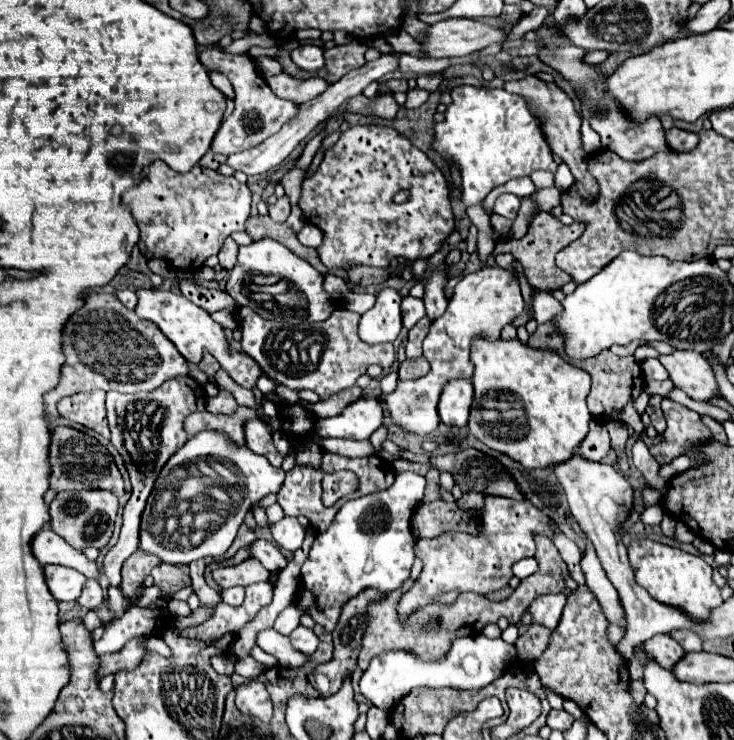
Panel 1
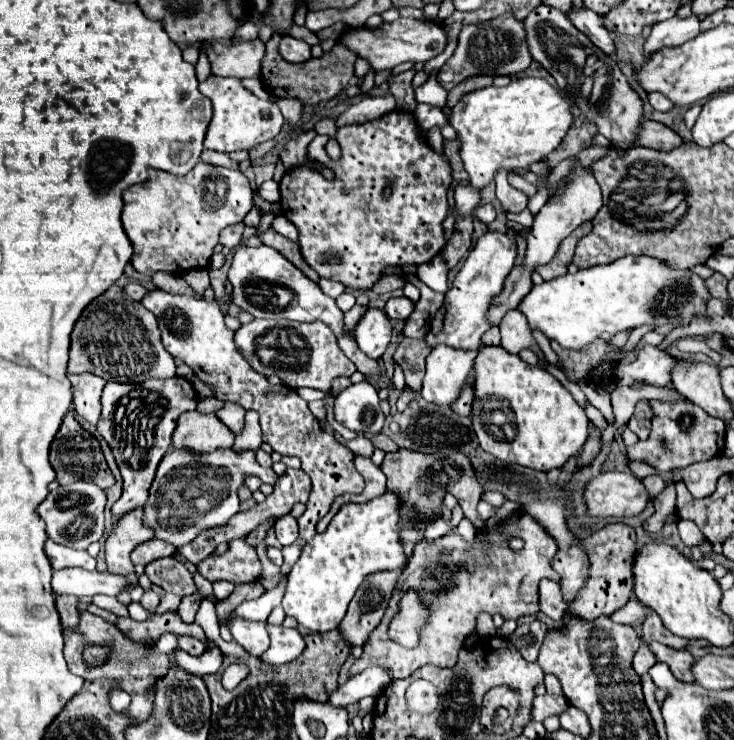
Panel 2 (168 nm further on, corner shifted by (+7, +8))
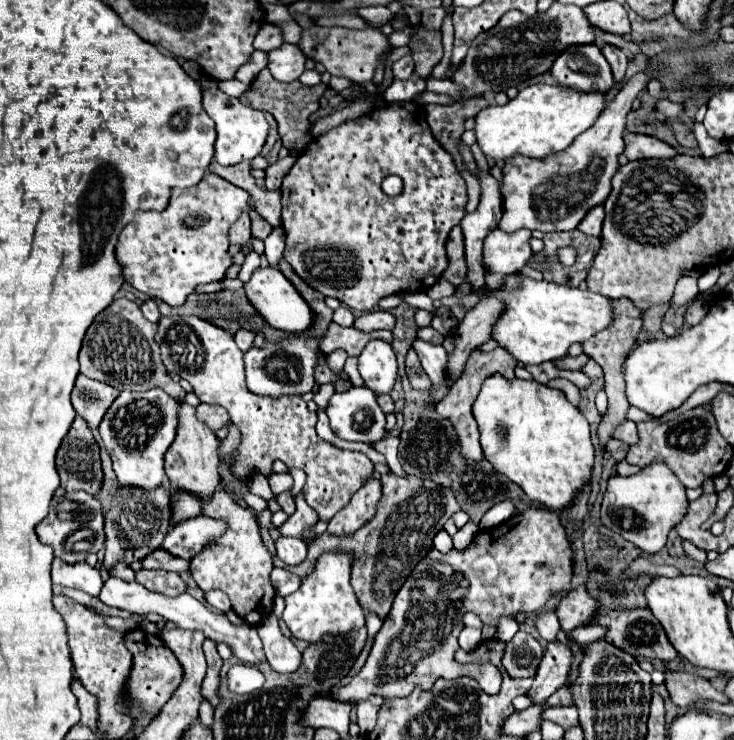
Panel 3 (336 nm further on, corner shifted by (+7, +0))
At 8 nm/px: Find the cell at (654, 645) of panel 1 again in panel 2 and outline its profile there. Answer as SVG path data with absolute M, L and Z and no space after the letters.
M651 642L649 650L655 654L655 658L659 662L665 662L671 668L671 672L677 680L683 680L683 682L693 680L693 674L691 674L693 656L687 650L673 650L673 648L659 644L659 642Z

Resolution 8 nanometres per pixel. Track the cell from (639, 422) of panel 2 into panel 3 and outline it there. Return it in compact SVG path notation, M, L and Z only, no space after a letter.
M621 422L621 424L613 430L611 438L617 438L617 440L621 440L621 442L625 442L625 444L635 444L635 442L639 440L639 438L637 438L637 424L635 424L635 422Z

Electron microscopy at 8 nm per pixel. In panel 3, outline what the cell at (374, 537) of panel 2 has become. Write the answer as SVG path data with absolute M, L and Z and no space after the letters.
M327 552L323 554L311 576L301 582L301 588L285 598L287 606L283 612L283 620L289 626L291 634L305 642L317 642L323 634L329 632L351 632L365 626L365 616L355 600L355 592L349 584L353 556L343 552Z

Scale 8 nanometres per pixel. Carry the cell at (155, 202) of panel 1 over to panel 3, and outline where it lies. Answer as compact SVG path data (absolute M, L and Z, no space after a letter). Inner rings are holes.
M207 172L197 186L175 188L165 212L135 212L133 222L123 228L117 242L117 262L123 266L125 282L149 298L181 306L197 286L223 280L233 264L233 256L227 252L227 232L237 216L247 210L247 200L249 194L245 190ZM189 216L201 220L195 220L195 226L187 226L185 218Z

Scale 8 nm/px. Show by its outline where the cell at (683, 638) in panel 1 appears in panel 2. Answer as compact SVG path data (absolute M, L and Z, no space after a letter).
M651 612L651 616L643 622L643 642L647 642L647 644L651 644L651 642L661 642L661 644L667 644L667 646L671 646L671 648L681 650L681 648L687 646L689 640L671 634L671 632L665 628L663 620L661 620L655 612Z

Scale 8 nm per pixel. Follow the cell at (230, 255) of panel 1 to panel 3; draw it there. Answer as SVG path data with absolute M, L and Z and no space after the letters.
M243 212L237 218L237 222L231 226L229 238L231 238L231 244L245 244L245 242L249 242L249 238L251 238L251 218L249 218L247 212Z

